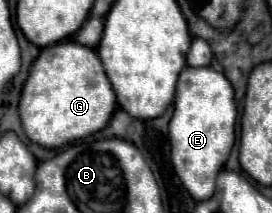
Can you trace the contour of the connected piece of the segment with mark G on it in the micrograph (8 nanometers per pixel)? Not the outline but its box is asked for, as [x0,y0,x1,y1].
[20,42,116,148]

